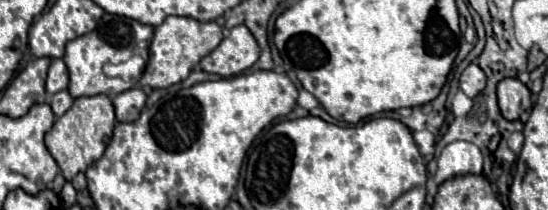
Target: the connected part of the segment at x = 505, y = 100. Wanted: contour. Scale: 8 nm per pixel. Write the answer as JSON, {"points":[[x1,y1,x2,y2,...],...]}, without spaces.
{"points":[[507,77,499,81,497,99,501,115,507,121,517,121,521,113,525,113,531,107,531,93,517,77]]}

